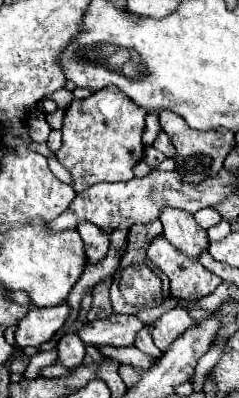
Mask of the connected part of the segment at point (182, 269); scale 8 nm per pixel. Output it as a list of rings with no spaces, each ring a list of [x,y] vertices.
[[[156,236],[150,242],[146,258],[170,278],[170,294],[174,298],[198,300],[214,292],[214,288],[222,282],[222,278],[208,272],[200,262],[192,262],[162,236]]]

